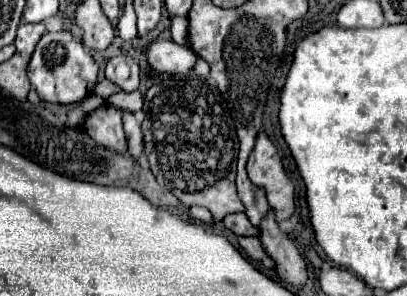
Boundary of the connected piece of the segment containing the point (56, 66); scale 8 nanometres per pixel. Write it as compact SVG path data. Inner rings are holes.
M69 31L45 33L39 39L35 53L29 61L29 79L33 89L39 93L43 101L61 103L61 105L73 105L89 97L97 85L97 71L99 71L99 65L85 51L83 41L71 35Z

